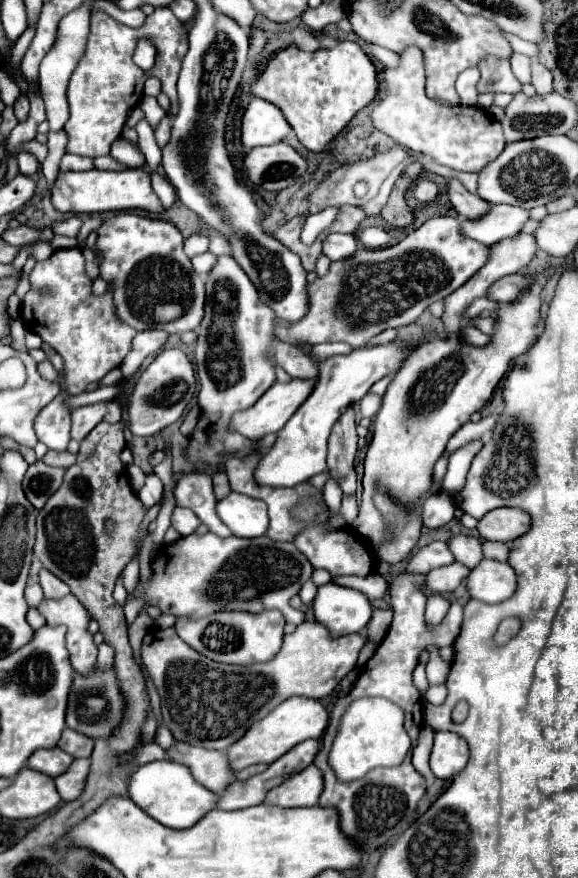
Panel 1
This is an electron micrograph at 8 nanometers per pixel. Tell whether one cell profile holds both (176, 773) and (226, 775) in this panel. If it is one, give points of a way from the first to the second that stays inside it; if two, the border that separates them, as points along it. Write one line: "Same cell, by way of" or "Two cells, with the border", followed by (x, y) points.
Two cells, with the border (166, 758), (178, 764), (186, 765), (190, 769), (191, 775), (197, 779), (198, 784), (218, 795)

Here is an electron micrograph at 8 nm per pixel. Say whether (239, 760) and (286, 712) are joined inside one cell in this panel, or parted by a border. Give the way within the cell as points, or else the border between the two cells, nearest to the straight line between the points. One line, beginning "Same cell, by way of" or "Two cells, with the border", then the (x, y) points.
Same cell, by way of (276, 717)

